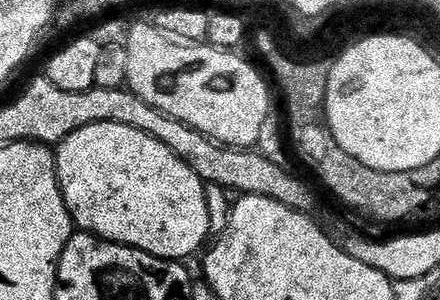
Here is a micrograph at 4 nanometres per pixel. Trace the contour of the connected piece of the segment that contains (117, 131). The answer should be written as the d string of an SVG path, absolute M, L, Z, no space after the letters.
M95 123L94 125L86 125L74 133L70 133L70 137L66 137L58 144L54 154L56 156L56 172L58 173L58 181L60 182L60 192L66 201L68 212L72 214L73 224L81 232L96 235L100 239L108 240L109 243L120 243L124 247L133 247L139 251L145 251L159 259L175 259L177 261L188 261L188 258L200 246L203 248L209 242L210 213L206 209L206 193L204 192L206 185L198 177L198 173L194 173L194 169L190 169L190 165L186 165L186 161L174 157L174 153L170 153L170 149L166 149L166 145L162 145L162 141L154 141L154 137L150 137L138 129L130 129L130 125Z

